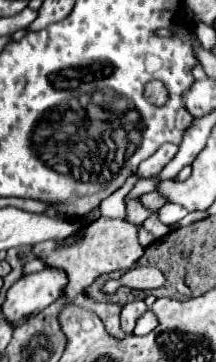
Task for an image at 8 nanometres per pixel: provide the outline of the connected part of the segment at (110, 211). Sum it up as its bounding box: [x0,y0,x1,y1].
[100,175,140,219]

